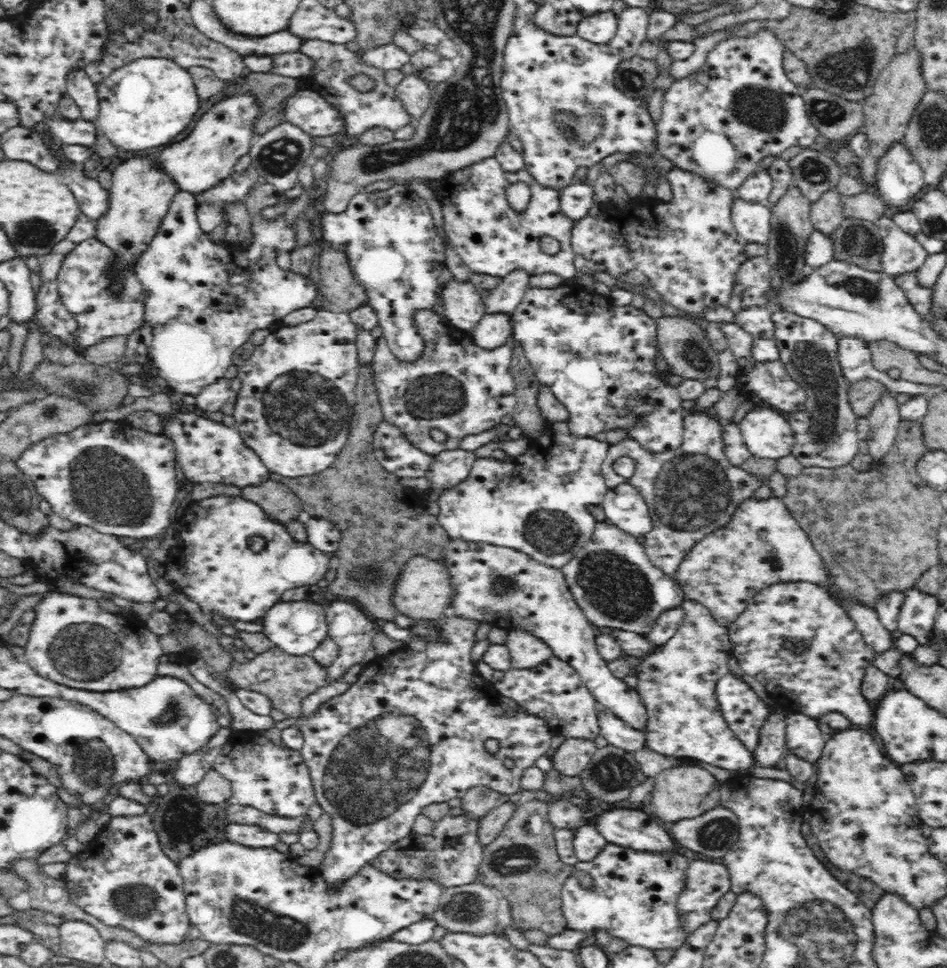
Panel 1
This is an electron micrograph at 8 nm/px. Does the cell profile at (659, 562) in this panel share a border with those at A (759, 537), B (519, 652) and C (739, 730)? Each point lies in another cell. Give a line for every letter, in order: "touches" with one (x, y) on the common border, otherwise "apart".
A: touches (708, 533)
B: apart
C: apart

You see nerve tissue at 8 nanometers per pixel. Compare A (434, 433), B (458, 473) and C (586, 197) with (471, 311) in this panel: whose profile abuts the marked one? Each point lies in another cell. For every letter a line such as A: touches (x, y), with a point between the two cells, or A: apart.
A: touches (454, 325)
B: apart
C: apart

